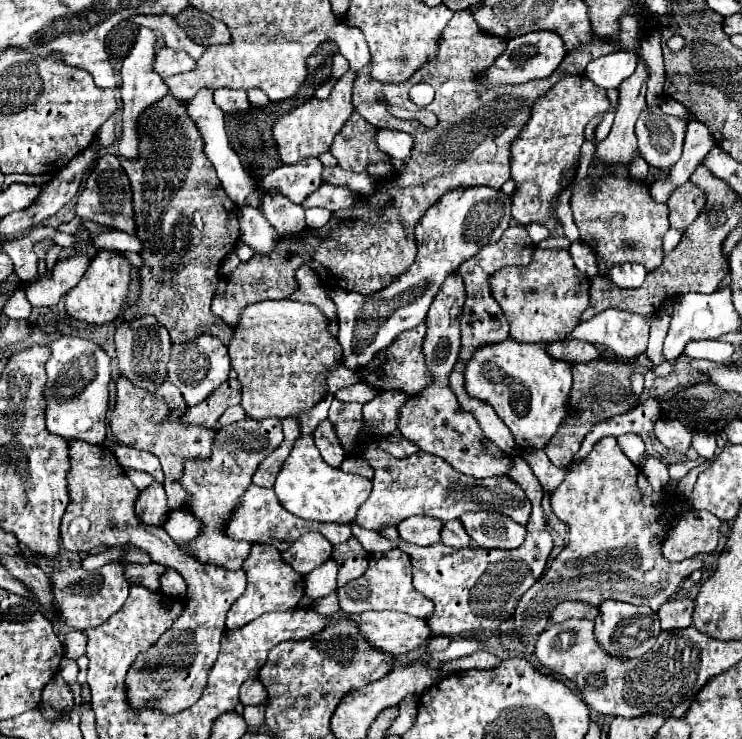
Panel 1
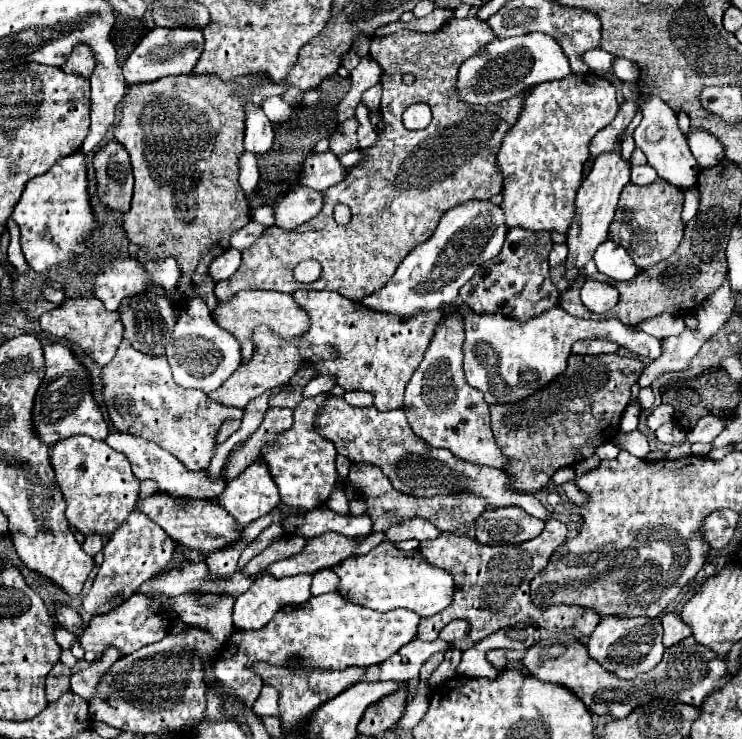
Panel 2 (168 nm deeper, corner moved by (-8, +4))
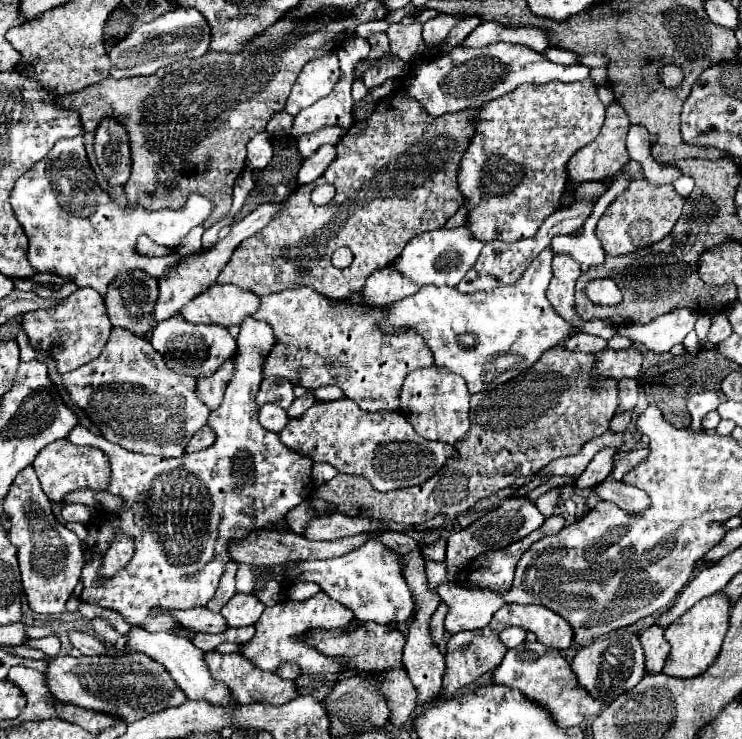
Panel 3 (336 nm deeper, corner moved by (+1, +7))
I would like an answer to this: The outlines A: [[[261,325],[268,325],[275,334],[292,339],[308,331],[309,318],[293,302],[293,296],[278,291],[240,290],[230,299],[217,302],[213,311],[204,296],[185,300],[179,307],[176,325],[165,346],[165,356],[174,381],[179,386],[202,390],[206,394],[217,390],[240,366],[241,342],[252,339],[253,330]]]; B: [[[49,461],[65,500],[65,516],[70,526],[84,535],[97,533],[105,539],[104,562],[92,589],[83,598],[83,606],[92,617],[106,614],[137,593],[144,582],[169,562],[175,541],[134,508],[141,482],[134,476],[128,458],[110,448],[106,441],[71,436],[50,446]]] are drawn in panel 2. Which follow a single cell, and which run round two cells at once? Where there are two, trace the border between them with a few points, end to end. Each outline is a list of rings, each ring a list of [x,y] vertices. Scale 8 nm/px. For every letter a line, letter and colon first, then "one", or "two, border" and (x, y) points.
A: two, border (211, 311), (212, 320), (219, 327), (229, 331), (240, 342)
B: two, border (134, 508), (111, 532), (106, 540)

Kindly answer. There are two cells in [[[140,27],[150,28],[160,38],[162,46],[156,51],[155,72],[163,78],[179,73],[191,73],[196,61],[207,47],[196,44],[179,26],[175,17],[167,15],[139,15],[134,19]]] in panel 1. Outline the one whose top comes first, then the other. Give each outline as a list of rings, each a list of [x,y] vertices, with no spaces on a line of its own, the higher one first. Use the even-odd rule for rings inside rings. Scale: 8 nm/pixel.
[[[139,15],[134,19],[140,27],[150,28],[160,38],[163,46],[189,54],[193,60],[199,60],[207,47],[196,44],[179,26],[175,17],[167,15]]]
[[[160,46],[156,51],[155,72],[163,78],[179,73],[191,73],[196,69],[196,60],[185,52]]]

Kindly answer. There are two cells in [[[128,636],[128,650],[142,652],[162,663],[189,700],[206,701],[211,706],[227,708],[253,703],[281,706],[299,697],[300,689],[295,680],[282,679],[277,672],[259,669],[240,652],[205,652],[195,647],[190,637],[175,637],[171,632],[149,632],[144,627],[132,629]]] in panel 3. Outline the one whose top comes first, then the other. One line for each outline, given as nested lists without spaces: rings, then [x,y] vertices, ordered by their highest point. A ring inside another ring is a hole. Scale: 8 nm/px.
[[[144,627],[132,629],[128,636],[128,650],[142,652],[155,659],[156,662],[162,663],[167,668],[168,674],[171,674],[176,686],[184,691],[189,700],[206,701],[211,706],[224,708],[238,705],[230,687],[225,682],[214,679],[204,659],[205,651],[195,647],[190,637],[184,635],[175,637],[171,632],[149,632]]]
[[[211,650],[204,653],[204,659],[206,659],[208,670],[211,671],[214,679],[225,682],[230,687],[237,704],[263,703],[264,705],[281,706],[295,699],[295,697],[299,697],[300,689],[295,680],[282,679],[277,675],[277,672],[270,673],[259,669],[252,661],[242,657],[240,652],[224,654]]]

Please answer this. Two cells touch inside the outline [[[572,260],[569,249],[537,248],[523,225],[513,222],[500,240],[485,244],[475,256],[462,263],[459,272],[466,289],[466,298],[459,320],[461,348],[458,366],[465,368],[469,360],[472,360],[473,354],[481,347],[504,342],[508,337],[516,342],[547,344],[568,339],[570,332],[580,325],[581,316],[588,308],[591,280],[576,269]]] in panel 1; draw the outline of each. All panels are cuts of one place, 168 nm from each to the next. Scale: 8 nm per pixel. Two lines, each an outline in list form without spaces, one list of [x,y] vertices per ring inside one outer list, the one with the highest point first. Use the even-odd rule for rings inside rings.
[[[516,222],[504,231],[500,240],[493,244],[485,244],[475,256],[462,263],[459,272],[462,275],[466,289],[466,298],[460,315],[459,326],[461,330],[461,348],[458,355],[458,366],[465,368],[472,360],[473,354],[481,347],[494,343],[504,342],[509,337],[510,325],[500,305],[492,297],[490,277],[497,270],[506,266],[525,266],[530,262],[536,244],[528,237],[523,225]]]
[[[537,248],[525,266],[506,266],[490,277],[492,297],[500,305],[510,325],[509,337],[516,342],[547,343],[563,342],[570,332],[580,325],[581,316],[589,305],[589,280],[576,269],[569,249],[549,250]]]

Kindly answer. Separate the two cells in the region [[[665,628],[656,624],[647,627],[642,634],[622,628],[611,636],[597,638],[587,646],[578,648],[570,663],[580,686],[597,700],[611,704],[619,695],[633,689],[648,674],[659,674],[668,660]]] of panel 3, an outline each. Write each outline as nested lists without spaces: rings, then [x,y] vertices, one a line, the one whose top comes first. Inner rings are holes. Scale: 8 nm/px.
[[[656,624],[647,627],[640,634],[640,642],[644,650],[644,666],[648,674],[659,674],[668,660],[668,646],[665,638],[665,628]]]
[[[622,628],[611,636],[597,638],[587,646],[578,648],[570,663],[580,686],[597,700],[611,704],[619,695],[633,689],[647,674],[640,634]]]

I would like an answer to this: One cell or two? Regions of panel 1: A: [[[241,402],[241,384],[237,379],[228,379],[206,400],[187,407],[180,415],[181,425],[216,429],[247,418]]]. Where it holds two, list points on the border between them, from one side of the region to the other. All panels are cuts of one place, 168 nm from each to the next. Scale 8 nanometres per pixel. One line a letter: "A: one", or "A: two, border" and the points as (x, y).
A: two, border (238, 404), (228, 407), (219, 416), (216, 427)

